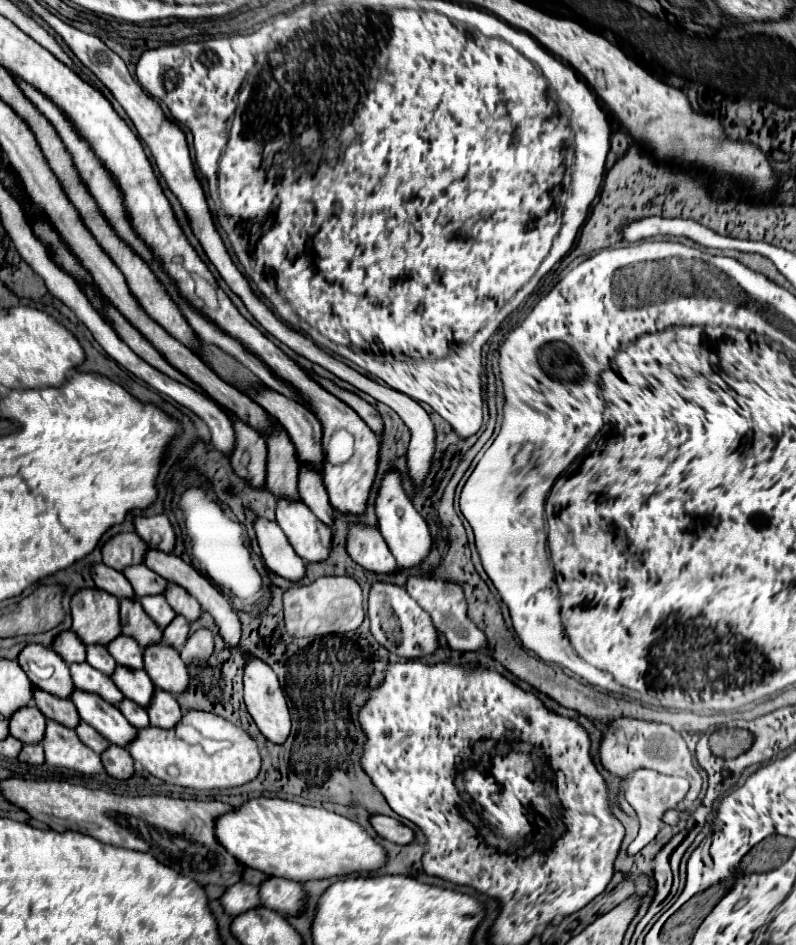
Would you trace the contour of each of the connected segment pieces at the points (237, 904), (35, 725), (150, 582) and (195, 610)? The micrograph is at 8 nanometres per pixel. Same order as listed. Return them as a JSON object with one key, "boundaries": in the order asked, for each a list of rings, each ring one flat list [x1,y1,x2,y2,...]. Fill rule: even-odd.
{"boundaries":[[[246,882,230,886,220,900,222,900,226,914,230,914,230,916,240,916,240,914,244,914,256,906,262,906,258,888,246,884]],[[36,706,20,708,10,720,10,734,24,744,40,744,44,740,44,730,46,716]],[[132,566,124,570,124,576,128,576,130,584,136,588,136,596,154,596,164,594,168,588,168,580,152,572,148,566]],[[172,584,172,588,168,588,168,592,164,596,166,596,168,604,178,614,182,614,188,622,194,622,194,620,200,618,202,608,200,608,198,600,194,600,194,596,190,596,188,592,184,592,184,588,180,588,178,584]]]}

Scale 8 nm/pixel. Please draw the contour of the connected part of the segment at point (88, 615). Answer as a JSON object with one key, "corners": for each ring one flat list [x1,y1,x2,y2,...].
{"corners":[[98,588,80,590,72,602,72,632,86,644,108,646,120,634,120,600]]}

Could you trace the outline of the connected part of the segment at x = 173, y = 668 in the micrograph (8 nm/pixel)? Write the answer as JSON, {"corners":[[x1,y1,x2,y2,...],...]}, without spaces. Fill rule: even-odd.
{"corners":[[154,644,144,650,144,670,158,690,170,694,186,692,190,684,188,668,180,658,180,652,172,646]]}

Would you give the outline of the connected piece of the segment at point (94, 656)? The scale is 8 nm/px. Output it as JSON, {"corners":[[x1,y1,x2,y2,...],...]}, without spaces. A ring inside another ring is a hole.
{"corners":[[92,646,92,648,86,648,86,654,88,654,86,662,88,662,92,668,104,672,106,676,112,676,112,674,114,674,114,670,116,670,118,664,112,660,112,656,110,656,110,652,108,652,106,648]]}

